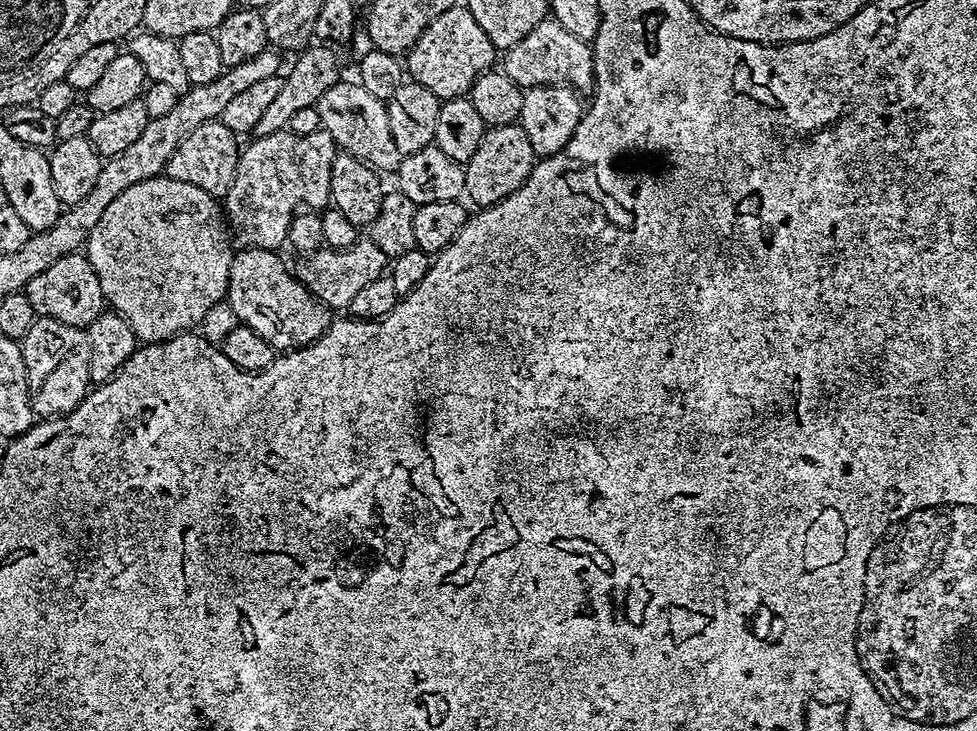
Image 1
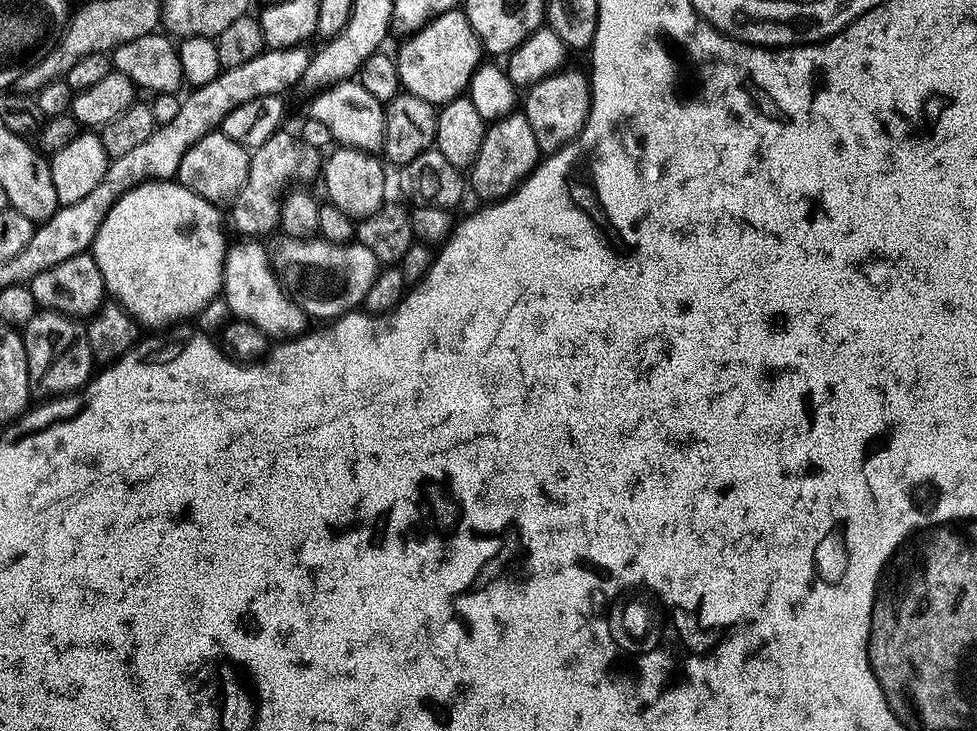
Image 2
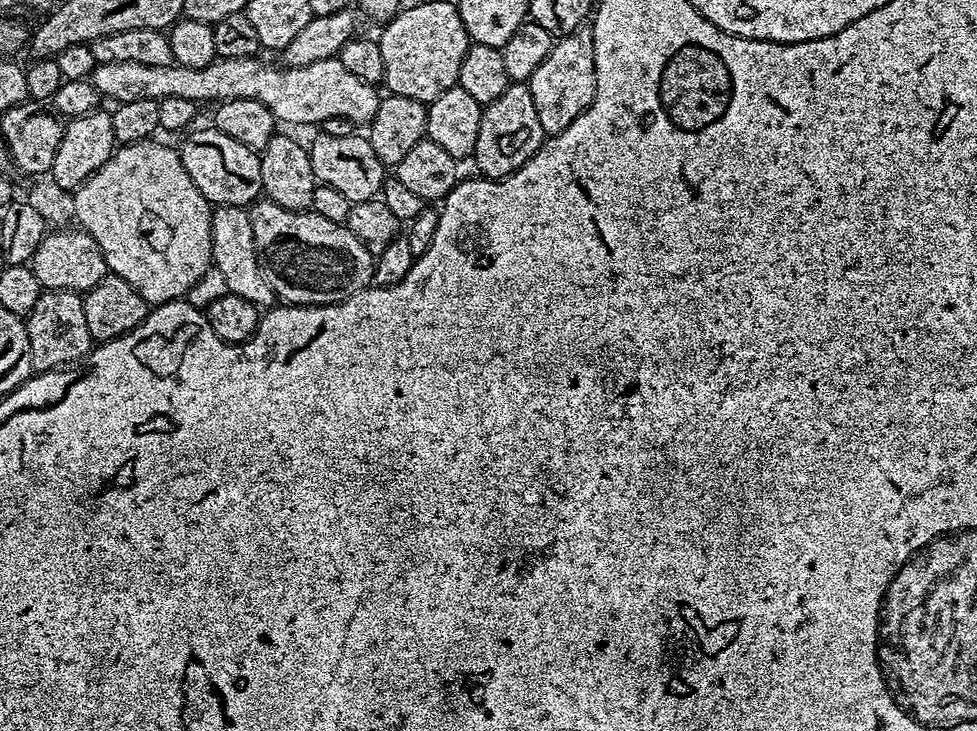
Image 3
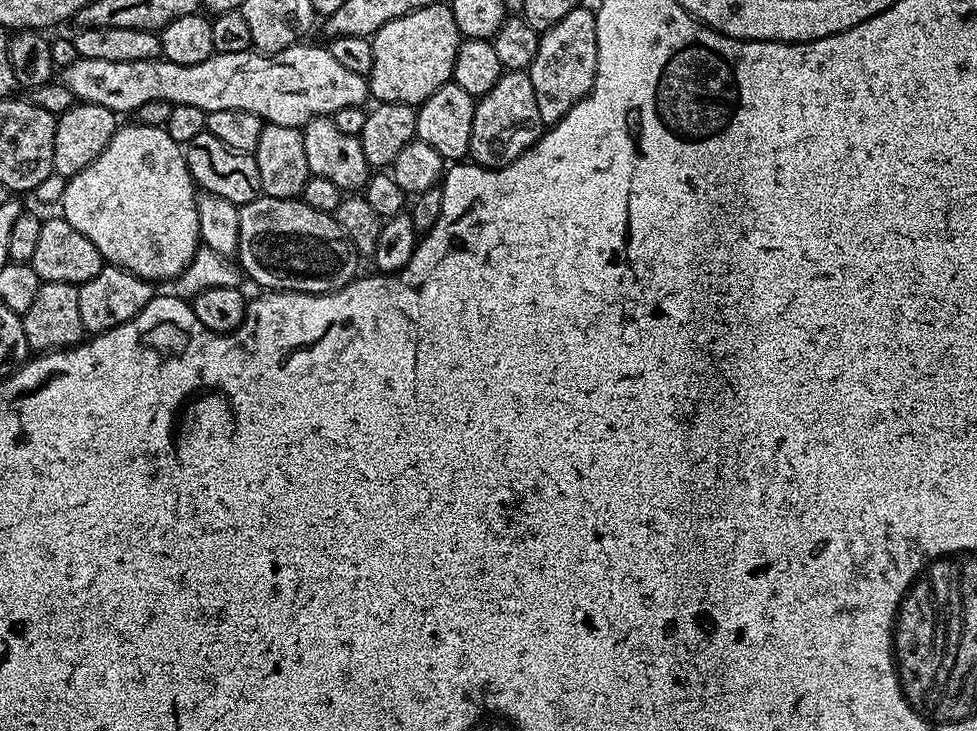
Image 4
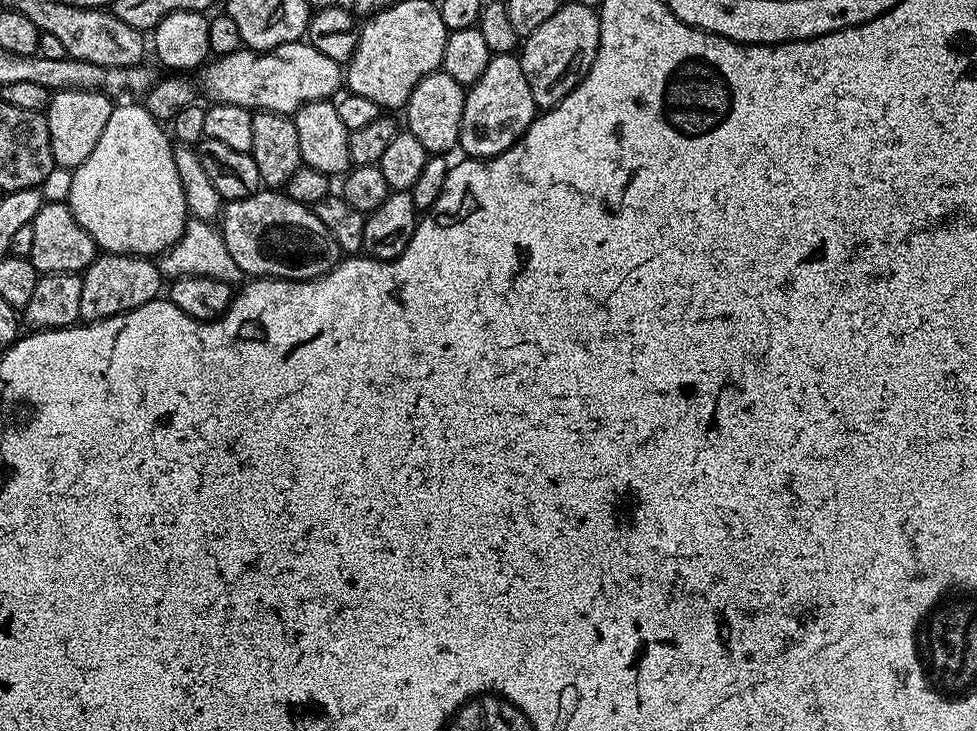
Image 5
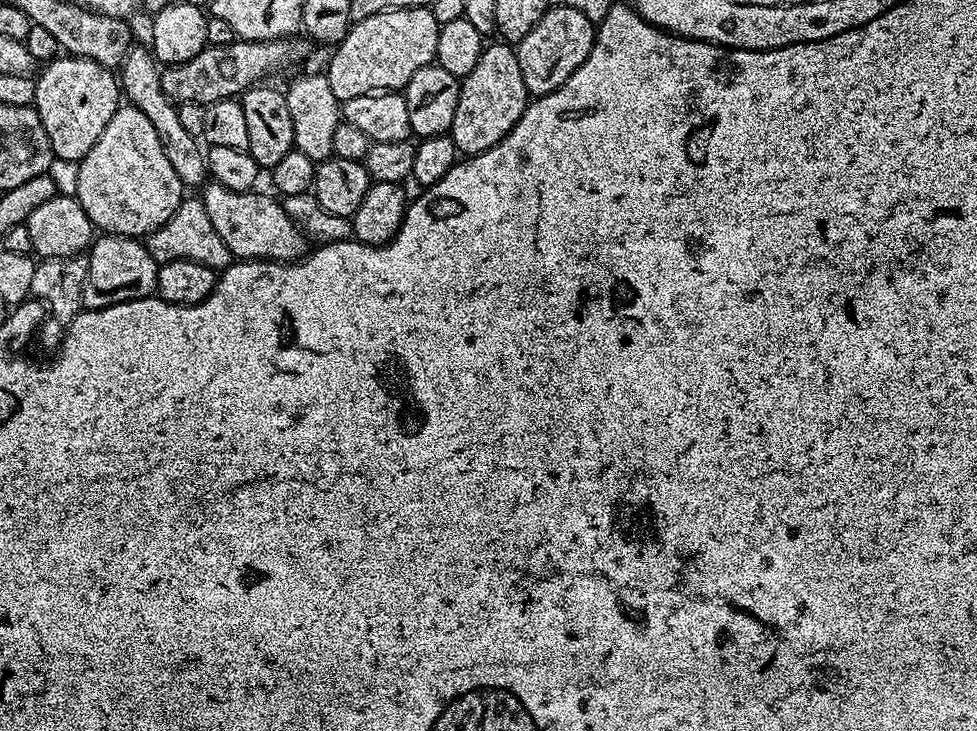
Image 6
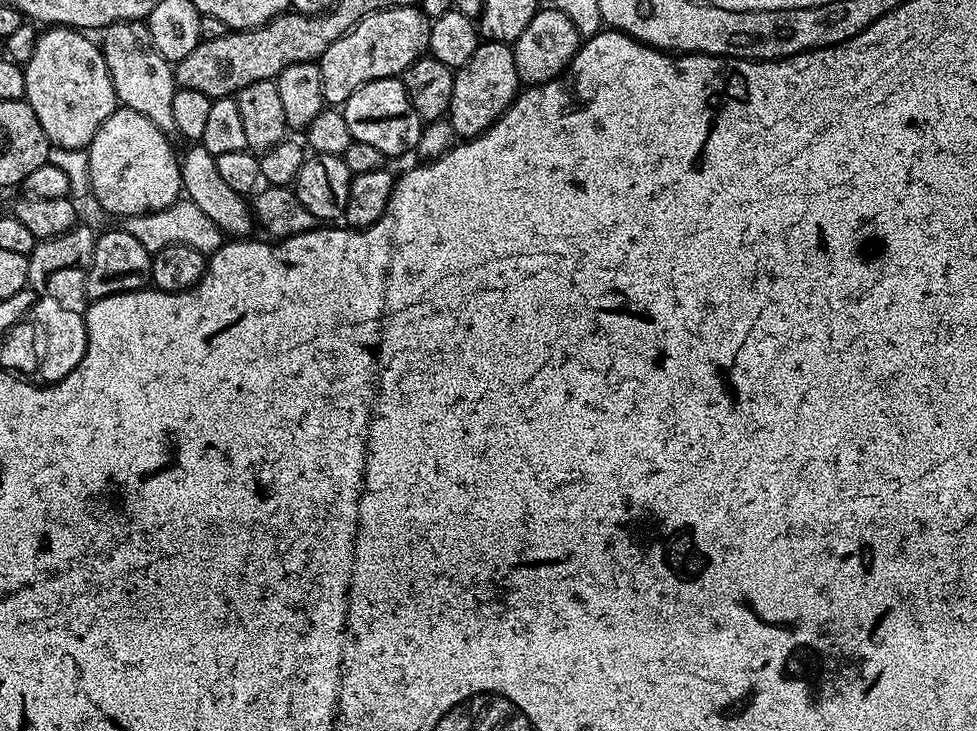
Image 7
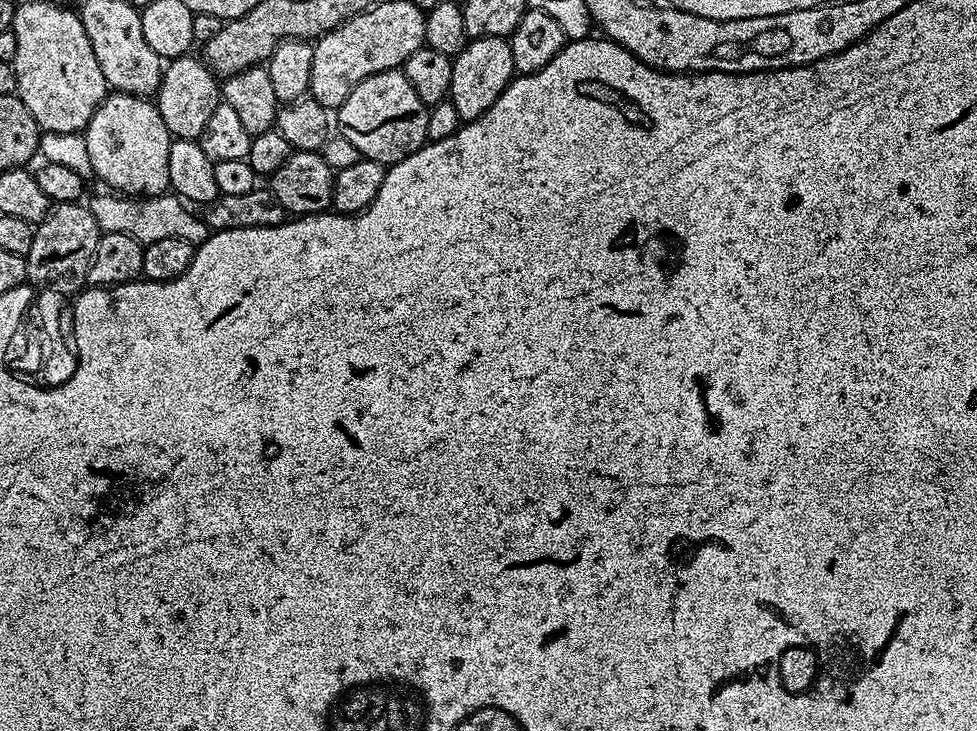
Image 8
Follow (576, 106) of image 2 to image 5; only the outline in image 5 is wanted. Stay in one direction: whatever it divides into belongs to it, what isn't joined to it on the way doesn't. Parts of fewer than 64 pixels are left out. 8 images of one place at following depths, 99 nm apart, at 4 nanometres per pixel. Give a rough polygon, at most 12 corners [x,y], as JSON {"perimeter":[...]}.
{"perimeter":[[561,3],[519,49],[537,109],[588,76],[596,8]]}

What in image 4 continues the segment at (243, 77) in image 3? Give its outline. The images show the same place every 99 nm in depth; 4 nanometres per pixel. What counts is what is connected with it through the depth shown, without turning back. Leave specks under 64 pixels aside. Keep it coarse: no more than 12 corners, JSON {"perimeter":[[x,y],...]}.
{"perimeter":[[327,47],[163,58],[80,58],[77,101],[246,110],[303,129],[369,99]]}

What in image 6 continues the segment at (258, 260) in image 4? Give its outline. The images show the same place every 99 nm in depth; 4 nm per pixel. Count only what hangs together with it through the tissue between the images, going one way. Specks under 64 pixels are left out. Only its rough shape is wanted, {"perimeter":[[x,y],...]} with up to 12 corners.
{"perimeter":[[209,183],[205,210],[233,257],[303,260],[309,237],[275,195]]}

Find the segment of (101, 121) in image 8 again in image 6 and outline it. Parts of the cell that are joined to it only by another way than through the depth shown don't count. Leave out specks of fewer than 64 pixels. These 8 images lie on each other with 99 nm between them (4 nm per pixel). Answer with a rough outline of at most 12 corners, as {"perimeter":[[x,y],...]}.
{"perimeter":[[122,106],[80,164],[93,229],[144,238],[186,189],[150,118]]}

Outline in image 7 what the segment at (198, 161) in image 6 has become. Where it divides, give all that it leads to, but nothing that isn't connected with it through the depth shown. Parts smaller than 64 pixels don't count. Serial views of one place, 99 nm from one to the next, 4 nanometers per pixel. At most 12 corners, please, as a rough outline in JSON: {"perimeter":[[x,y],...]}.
{"perimeter":[[123,20],[102,36],[123,107],[175,133],[170,61],[147,23]]}

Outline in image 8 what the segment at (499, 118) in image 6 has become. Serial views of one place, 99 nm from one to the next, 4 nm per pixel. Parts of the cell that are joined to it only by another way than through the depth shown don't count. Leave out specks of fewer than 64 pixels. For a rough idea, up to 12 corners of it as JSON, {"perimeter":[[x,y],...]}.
{"perimeter":[[505,37],[469,39],[448,91],[461,121],[498,102],[516,75]]}

